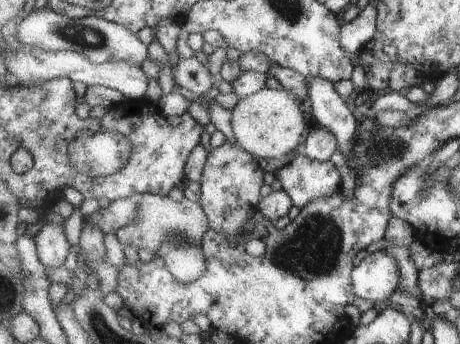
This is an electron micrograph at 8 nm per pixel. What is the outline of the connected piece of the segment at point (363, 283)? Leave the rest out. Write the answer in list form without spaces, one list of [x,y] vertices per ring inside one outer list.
[[[385,250],[369,254],[358,266],[355,266],[352,273],[355,293],[358,297],[368,299],[372,303],[380,301],[389,302],[391,295],[400,289],[400,279],[398,259],[393,258],[392,255]]]

